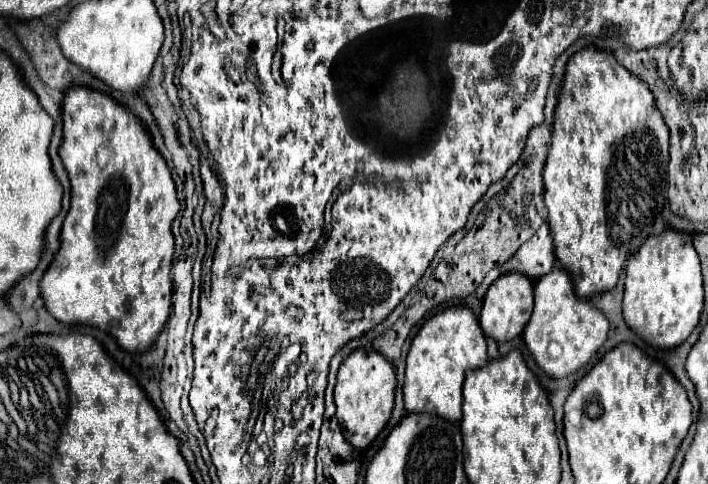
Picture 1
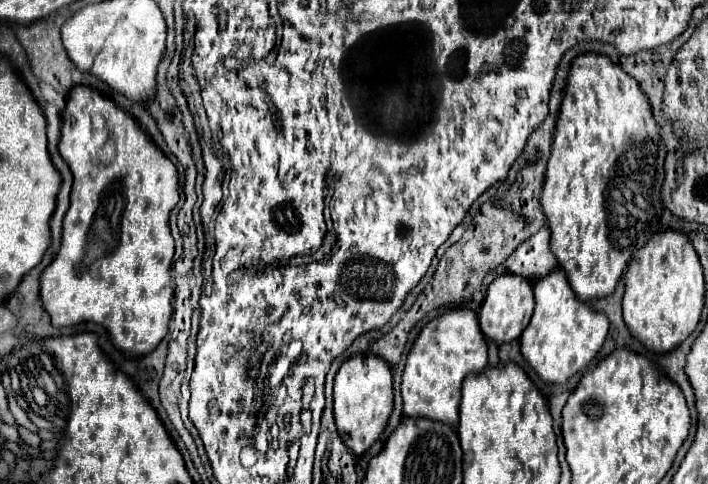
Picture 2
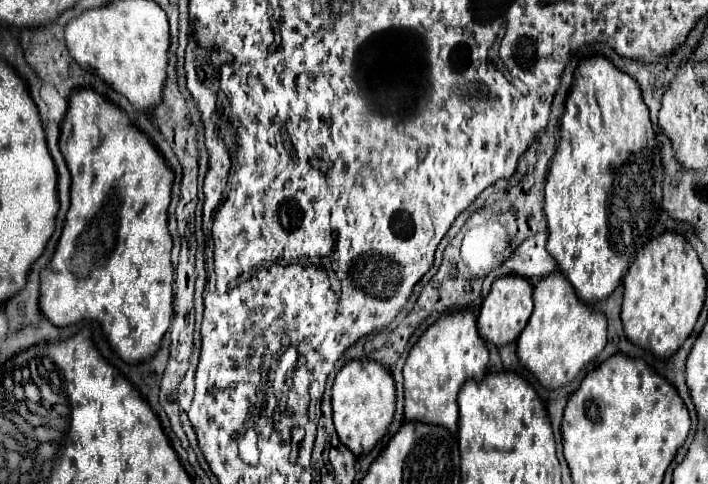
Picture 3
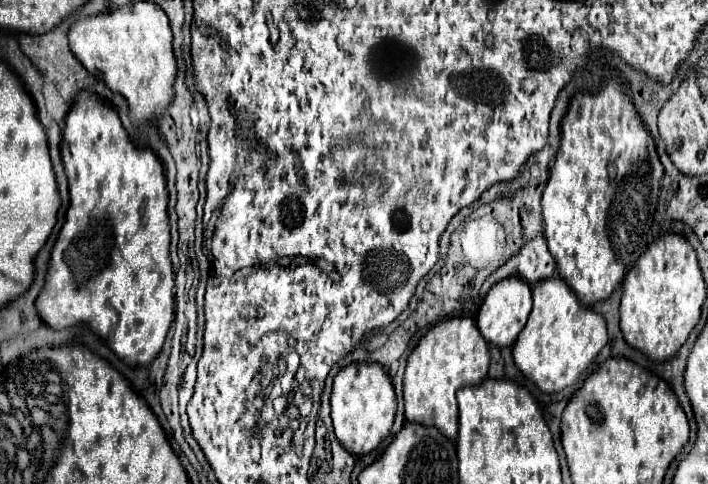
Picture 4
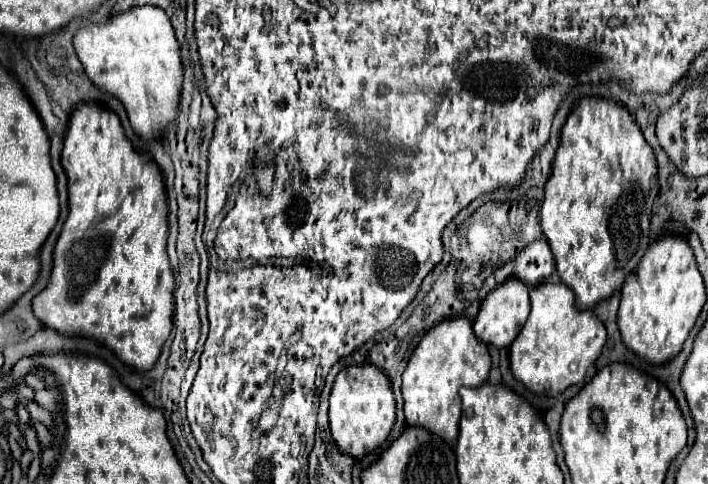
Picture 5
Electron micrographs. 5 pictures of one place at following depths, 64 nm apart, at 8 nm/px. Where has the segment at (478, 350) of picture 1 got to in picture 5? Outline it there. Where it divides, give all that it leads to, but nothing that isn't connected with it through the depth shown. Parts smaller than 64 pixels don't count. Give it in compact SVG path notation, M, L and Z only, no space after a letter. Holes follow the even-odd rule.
M466 316L444 320L434 326L420 340L402 374L402 398L408 426L436 432L436 436L444 438L448 444L454 444L458 438L458 424L462 414L462 400L458 390L462 386L484 384L488 380L488 372L488 348L474 336L472 322Z

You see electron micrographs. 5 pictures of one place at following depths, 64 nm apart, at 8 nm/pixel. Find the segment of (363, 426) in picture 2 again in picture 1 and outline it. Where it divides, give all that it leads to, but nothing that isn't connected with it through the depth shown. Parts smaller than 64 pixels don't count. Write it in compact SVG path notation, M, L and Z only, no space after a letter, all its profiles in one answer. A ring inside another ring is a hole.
M358 348L340 364L334 386L336 420L340 428L346 430L348 434L346 440L356 450L368 448L370 442L388 424L394 408L394 390L396 390L396 374L392 364L372 348Z

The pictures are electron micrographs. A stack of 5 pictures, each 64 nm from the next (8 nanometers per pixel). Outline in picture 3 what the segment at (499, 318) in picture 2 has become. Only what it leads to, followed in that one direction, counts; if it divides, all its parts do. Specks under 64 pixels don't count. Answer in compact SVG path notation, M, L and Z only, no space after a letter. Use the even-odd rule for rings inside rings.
M502 276L492 284L488 296L482 302L482 308L478 314L478 332L482 334L484 340L496 346L510 344L520 336L522 328L528 324L532 308L534 308L532 286L528 284L528 280L522 276Z

